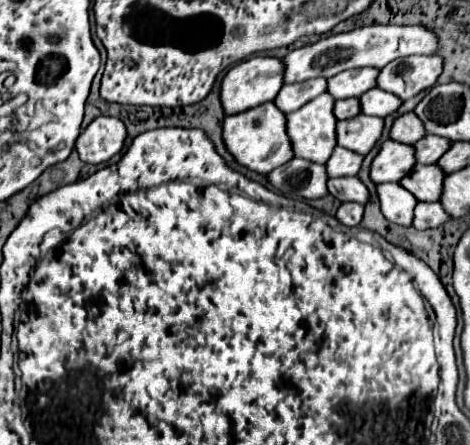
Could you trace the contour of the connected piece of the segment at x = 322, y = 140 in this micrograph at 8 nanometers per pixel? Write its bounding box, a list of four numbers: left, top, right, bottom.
[287,93,337,163]

